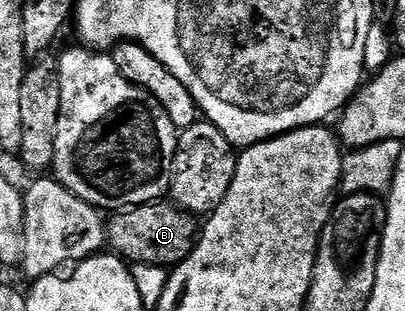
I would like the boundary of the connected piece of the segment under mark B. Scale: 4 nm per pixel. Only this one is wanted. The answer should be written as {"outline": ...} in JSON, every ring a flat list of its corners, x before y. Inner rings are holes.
{"outline":[[167,200,158,202,146,202,143,206,133,206,125,210,112,213,106,223,107,240,106,245,112,246,114,253,118,257,131,264,153,264,154,266,165,266,174,268,179,263,191,255,191,249,195,247,197,241,197,222,186,210,179,209,178,206]]}

